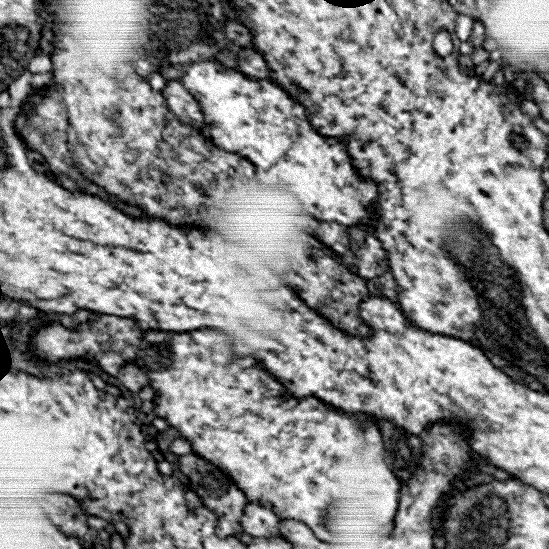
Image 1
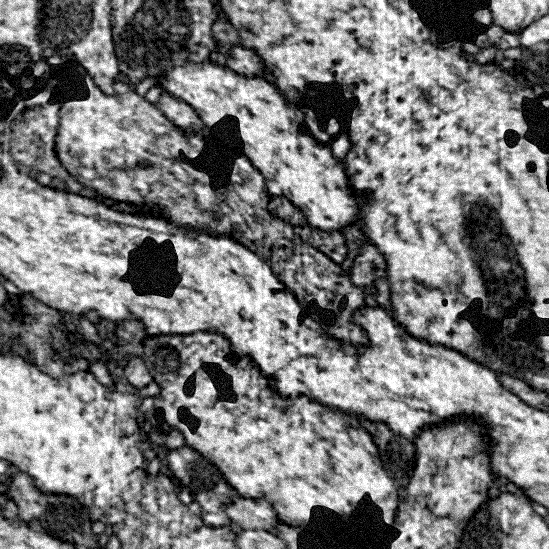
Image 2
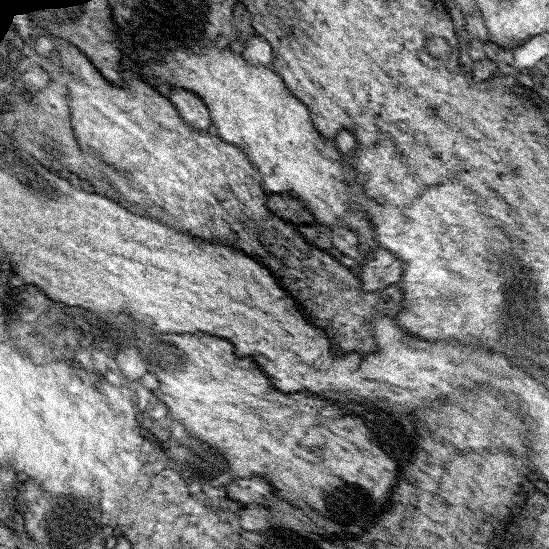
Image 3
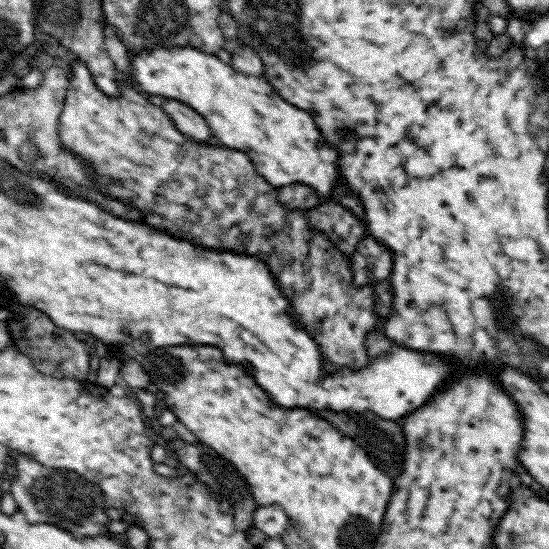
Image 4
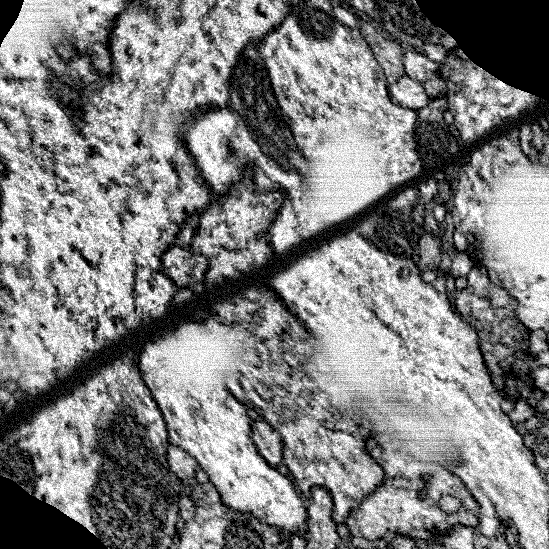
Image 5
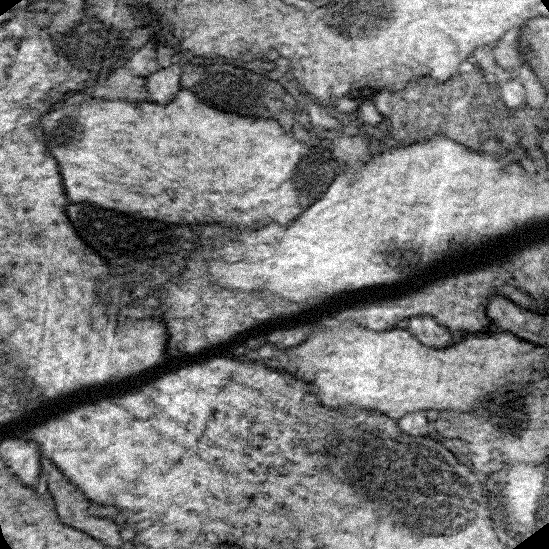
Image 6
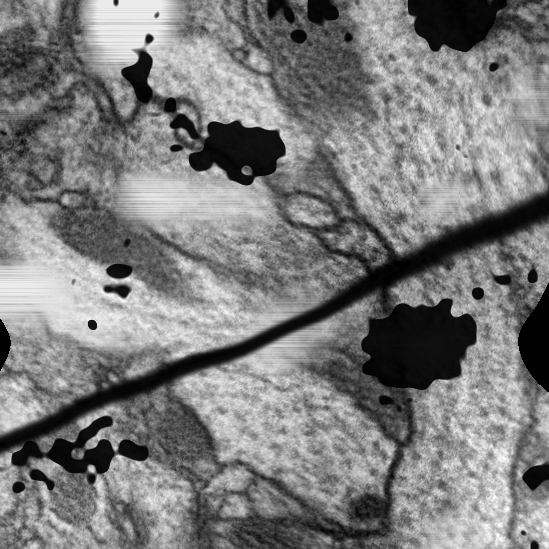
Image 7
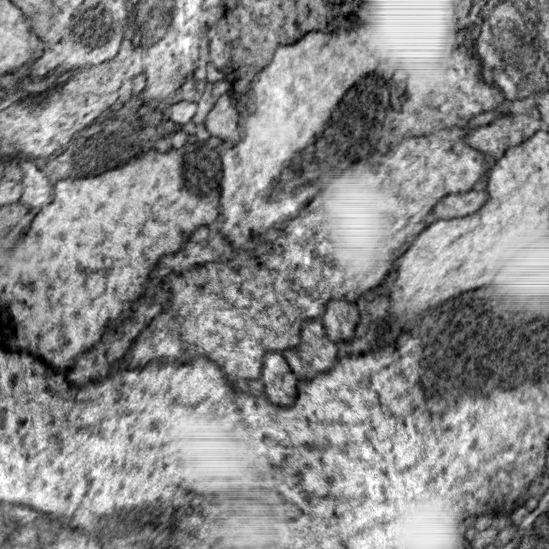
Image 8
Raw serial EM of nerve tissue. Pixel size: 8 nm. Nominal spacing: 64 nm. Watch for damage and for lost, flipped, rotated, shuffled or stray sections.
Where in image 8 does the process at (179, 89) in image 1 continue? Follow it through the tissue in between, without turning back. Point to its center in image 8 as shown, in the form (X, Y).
(457, 207)

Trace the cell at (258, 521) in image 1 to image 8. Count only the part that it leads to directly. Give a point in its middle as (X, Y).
(36, 193)

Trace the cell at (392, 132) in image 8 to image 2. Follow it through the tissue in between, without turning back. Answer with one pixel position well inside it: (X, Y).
(30, 138)

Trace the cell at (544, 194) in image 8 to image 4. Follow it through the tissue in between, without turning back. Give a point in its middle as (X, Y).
(281, 138)

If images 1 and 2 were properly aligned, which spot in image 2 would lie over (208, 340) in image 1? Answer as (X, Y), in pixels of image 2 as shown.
(209, 340)

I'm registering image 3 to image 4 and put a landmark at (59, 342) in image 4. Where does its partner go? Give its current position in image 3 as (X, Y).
(50, 315)

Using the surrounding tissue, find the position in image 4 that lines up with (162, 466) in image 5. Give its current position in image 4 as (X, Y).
(260, 51)

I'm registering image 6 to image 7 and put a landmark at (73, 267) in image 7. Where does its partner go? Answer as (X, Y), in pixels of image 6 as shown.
(477, 218)

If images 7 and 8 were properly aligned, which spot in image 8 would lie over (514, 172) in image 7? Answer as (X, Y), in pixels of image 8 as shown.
(383, 538)

